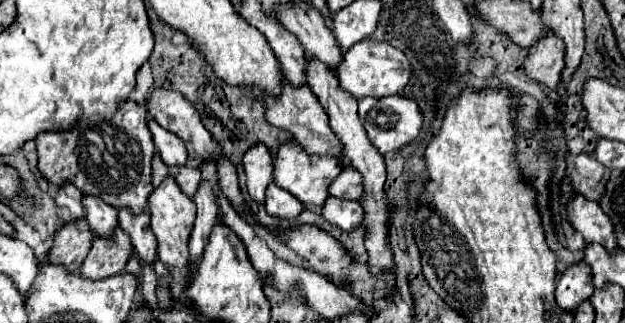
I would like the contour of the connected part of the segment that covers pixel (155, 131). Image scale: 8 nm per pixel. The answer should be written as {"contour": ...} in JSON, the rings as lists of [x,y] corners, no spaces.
{"contour":[[[149,120],[149,130],[155,140],[155,148],[169,166],[185,166],[187,164],[187,150],[185,144],[169,130],[161,128],[155,120]]]}

